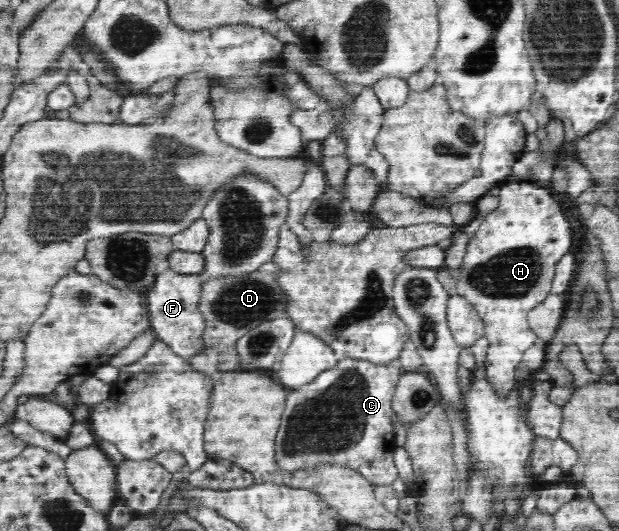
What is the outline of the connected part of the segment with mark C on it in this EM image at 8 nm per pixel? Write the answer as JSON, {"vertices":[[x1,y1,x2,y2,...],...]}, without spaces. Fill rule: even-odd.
{"vertices":[[347,355,331,369,320,373,313,383,307,384,307,387,289,391,287,409,283,413,275,441,275,447,279,447,276,459,280,467,287,472,299,472,339,464,353,469,374,485,392,486,398,477,394,463,396,448,394,426,399,424,406,426,406,421,395,413,393,407,396,385,402,372,399,359,375,364,370,360,361,361]]}

